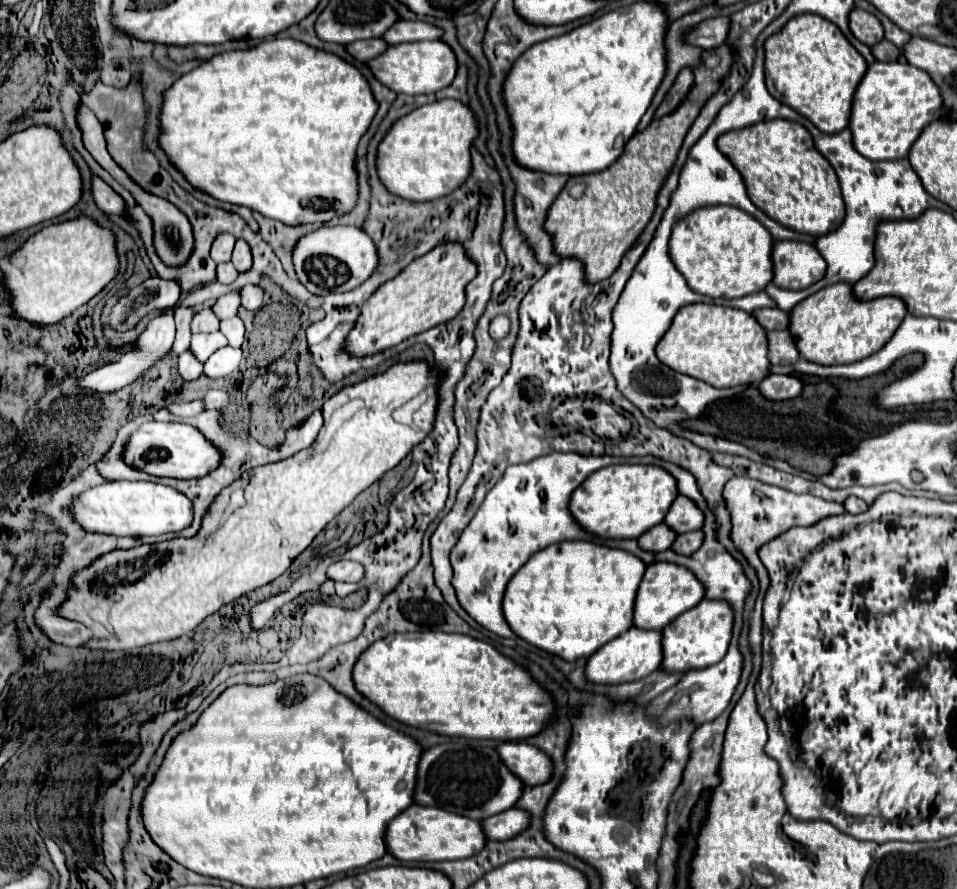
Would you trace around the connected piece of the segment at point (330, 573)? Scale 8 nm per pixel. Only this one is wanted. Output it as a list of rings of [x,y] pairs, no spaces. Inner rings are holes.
[[[339,560],[339,562],[333,562],[329,568],[327,568],[327,578],[329,580],[339,580],[339,582],[359,582],[361,576],[363,576],[363,566],[357,564],[357,562],[351,562],[351,560]]]

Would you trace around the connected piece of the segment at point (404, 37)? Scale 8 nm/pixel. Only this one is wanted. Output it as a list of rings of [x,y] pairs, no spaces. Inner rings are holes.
[[[397,20],[389,32],[385,32],[381,38],[387,44],[401,44],[401,42],[419,42],[419,40],[439,40],[441,30],[433,24],[419,22],[419,20]]]

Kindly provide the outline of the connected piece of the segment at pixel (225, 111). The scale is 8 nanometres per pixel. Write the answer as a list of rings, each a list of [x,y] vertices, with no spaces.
[[[291,38],[265,40],[251,50],[235,50],[235,52],[217,54],[211,60],[197,66],[195,70],[191,70],[189,74],[183,74],[179,80],[175,80],[175,84],[163,92],[163,106],[159,112],[159,128],[161,128],[159,146],[167,154],[169,162],[185,176],[185,180],[193,188],[213,196],[215,200],[229,202],[235,206],[245,206],[253,212],[259,212],[267,218],[279,220],[279,222],[289,224],[289,226],[309,224],[309,222],[323,224],[339,214],[349,212],[355,206],[355,200],[357,200],[357,172],[353,166],[355,148],[357,148],[359,138],[367,132],[375,112],[377,112],[377,102],[371,94],[371,88],[369,88],[367,80],[363,78],[363,74],[355,66],[347,64],[345,60],[341,60],[335,54],[315,50],[299,40],[291,40]]]

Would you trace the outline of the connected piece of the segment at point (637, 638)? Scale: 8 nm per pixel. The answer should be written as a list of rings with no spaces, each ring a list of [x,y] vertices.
[[[629,628],[625,634],[617,636],[609,644],[601,646],[593,656],[589,656],[585,666],[585,680],[593,684],[623,684],[635,682],[649,672],[655,672],[661,662],[661,634],[659,632],[637,632],[637,628]]]

